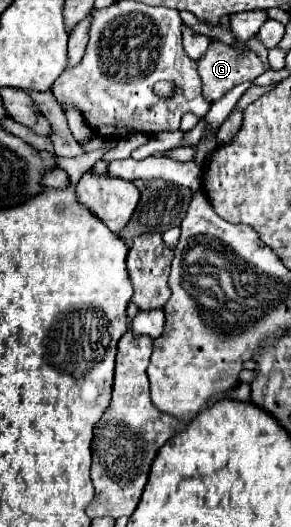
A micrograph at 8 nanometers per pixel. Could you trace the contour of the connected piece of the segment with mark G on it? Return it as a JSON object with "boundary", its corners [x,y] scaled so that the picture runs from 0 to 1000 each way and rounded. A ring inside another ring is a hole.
{"boundary":[[[759,80],[725,83],[711,102],[677,114],[698,156],[698,182],[711,194],[753,190],[766,178],[835,156],[863,156],[911,137],[883,102],[821,102]]]}

